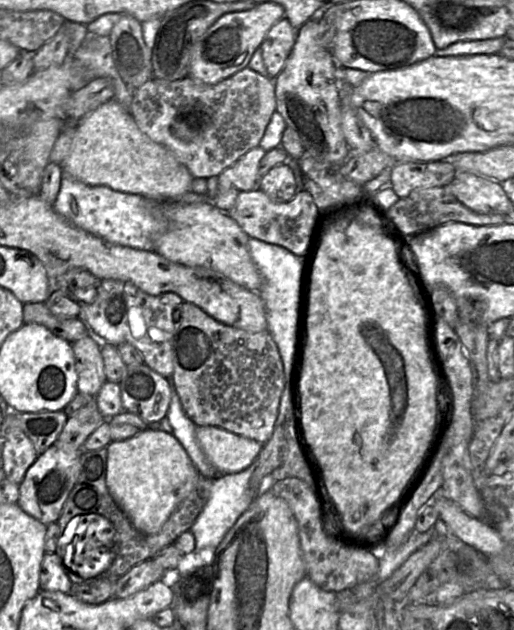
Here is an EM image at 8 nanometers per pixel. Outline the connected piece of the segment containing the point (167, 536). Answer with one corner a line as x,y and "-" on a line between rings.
107,448
80,450
78,478
64,504
58,525
61,537
56,553
61,558
67,575
73,584
96,578
118,579
134,566
152,559
162,549
191,527
201,513
207,498
202,501
186,496
172,512
159,532
146,535
138,531
119,508
106,484

